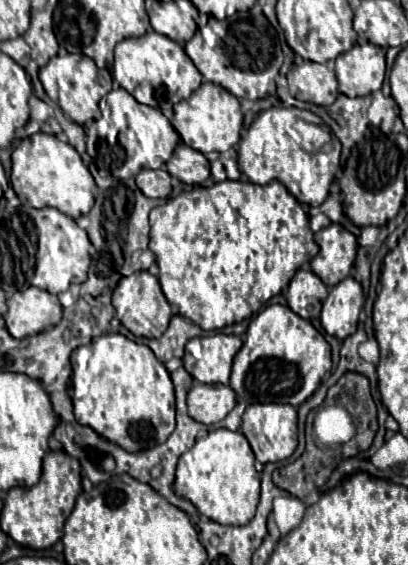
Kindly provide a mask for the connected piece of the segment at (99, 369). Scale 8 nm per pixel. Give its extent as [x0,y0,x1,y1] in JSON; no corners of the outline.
[71,334,175,452]

